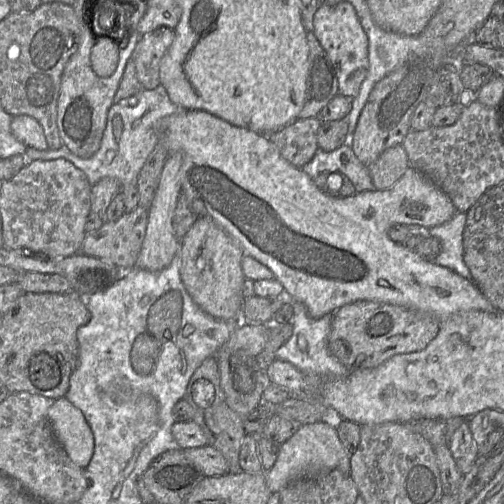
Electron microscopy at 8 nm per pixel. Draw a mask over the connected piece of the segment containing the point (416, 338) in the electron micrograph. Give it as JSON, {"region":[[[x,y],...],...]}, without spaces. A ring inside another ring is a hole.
{"region":[[[356,301],[332,315],[328,337],[330,353],[348,370],[374,368],[397,354],[424,349],[439,332],[440,319],[433,314],[375,301]]]}

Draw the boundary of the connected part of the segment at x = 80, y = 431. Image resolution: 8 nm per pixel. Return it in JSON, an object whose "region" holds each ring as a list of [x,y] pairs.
{"region":[[[67,398],[56,399],[48,410],[54,436],[71,461],[85,469],[94,451],[94,436],[83,413]]]}

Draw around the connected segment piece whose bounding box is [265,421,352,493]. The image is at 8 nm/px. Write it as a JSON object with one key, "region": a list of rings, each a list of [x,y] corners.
{"region":[[[318,421],[301,424],[297,431],[281,444],[274,465],[265,472],[267,488],[271,493],[274,493],[294,480],[321,476],[334,469],[350,474],[351,454],[342,445],[333,422]]]}

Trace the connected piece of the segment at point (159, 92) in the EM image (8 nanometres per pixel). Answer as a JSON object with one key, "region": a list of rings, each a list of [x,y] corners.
{"region":[[[159,84],[152,90],[143,89],[135,97],[123,99],[117,103],[114,102],[110,107],[100,147],[92,157],[81,158],[73,154],[64,145],[55,150],[49,148],[39,150],[27,147],[22,155],[24,166],[37,159],[64,158],[86,174],[91,186],[104,177],[112,177],[117,179],[123,187],[137,181],[145,161],[161,139],[162,119],[175,114],[178,110],[180,108],[172,102],[163,85]]]}

